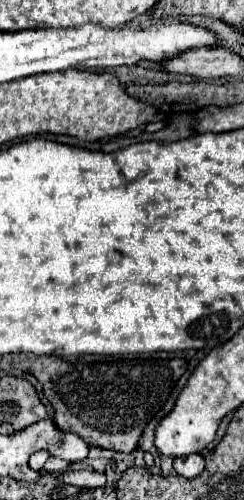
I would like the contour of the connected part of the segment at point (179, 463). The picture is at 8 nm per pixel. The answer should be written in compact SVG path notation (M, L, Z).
M189 454L189 456L177 456L173 460L173 466L177 470L177 474L185 476L185 478L195 478L197 474L203 472L205 468L205 458L201 454Z

